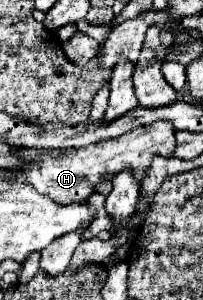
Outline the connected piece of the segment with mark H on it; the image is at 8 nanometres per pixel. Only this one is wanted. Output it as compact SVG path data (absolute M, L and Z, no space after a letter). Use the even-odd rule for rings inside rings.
M156 120L150 126L136 128L118 138L106 138L106 140L100 140L100 142L84 146L84 148L64 150L58 156L44 154L38 162L28 162L22 168L24 182L28 182L36 190L40 190L40 194L50 196L54 202L60 202L60 204L82 202L96 192L96 186L100 182L112 180L114 174L118 174L120 170L130 168L136 174L136 180L142 182L154 156L170 158L174 154L174 148L176 148L174 134L176 134L176 130L170 122Z

